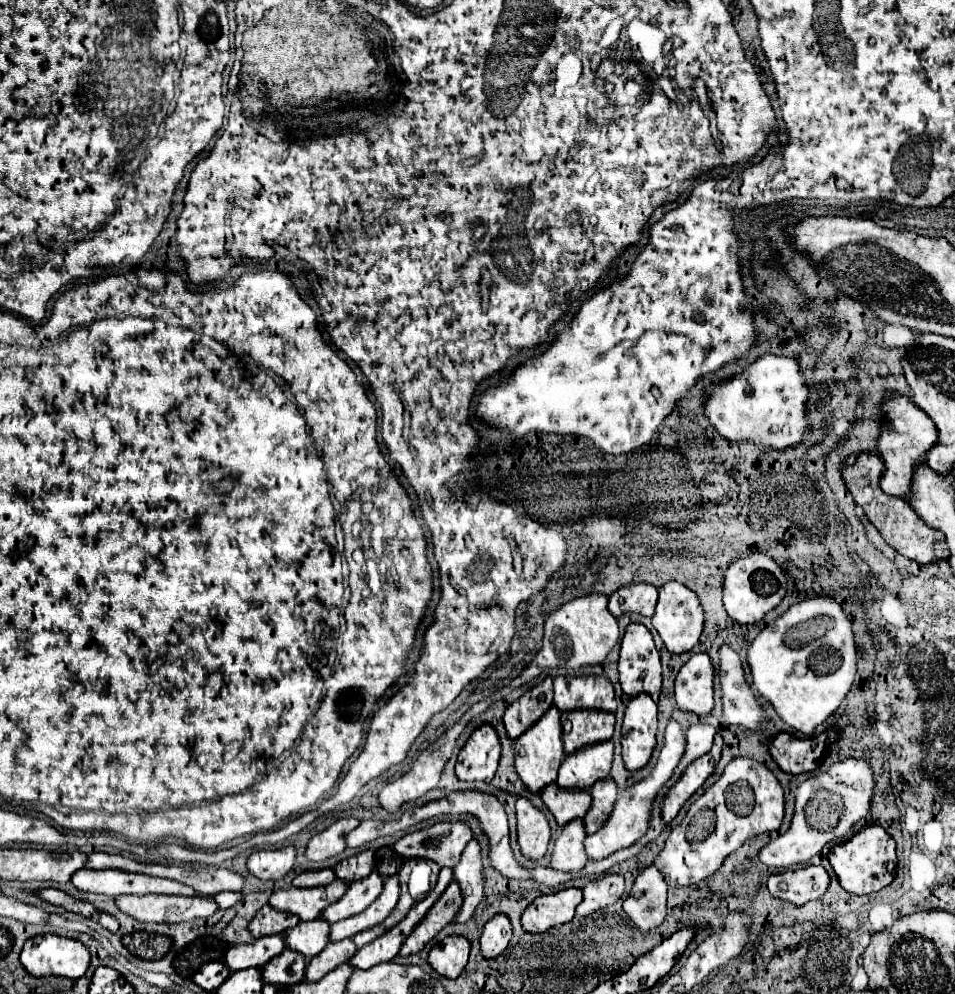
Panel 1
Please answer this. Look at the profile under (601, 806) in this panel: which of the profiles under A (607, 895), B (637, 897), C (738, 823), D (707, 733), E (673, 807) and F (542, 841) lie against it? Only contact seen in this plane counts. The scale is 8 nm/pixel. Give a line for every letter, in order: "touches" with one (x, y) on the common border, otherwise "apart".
A: apart
B: apart
C: apart
D: apart
E: apart
F: apart

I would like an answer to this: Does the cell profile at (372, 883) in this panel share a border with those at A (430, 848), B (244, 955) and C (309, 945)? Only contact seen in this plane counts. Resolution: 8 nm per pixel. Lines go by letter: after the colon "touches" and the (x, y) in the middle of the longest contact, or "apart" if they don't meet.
A: apart
B: apart
C: touches (324, 920)

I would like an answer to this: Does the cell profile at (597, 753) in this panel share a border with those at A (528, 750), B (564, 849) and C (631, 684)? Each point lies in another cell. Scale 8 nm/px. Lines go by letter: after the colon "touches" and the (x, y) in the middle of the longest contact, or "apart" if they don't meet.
A: touches (558, 768)
B: apart
C: apart

